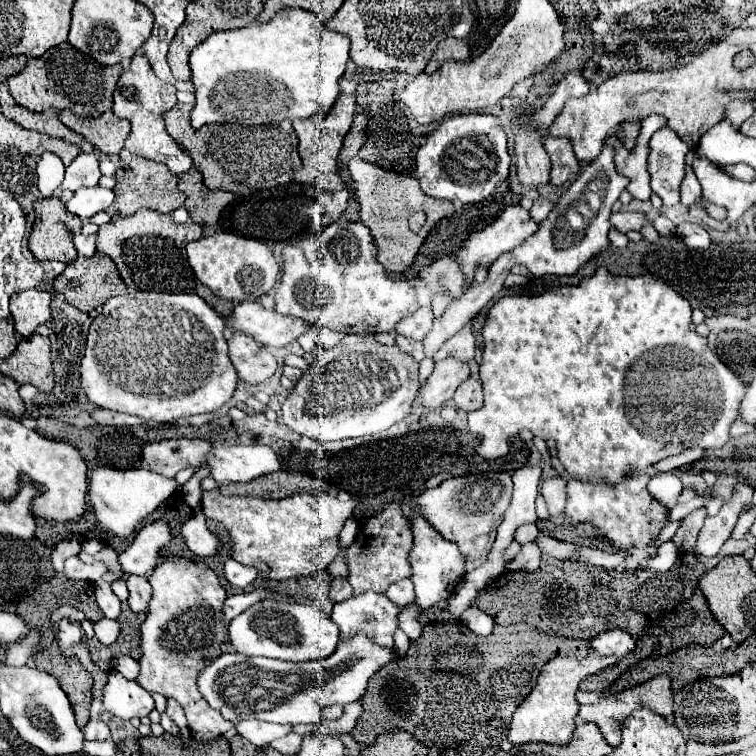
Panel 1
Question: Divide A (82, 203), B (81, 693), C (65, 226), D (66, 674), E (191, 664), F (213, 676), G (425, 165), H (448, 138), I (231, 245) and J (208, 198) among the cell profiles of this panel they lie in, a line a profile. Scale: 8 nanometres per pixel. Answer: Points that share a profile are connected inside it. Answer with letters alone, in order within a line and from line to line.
A
B D
C
E
F
G H
I
J

